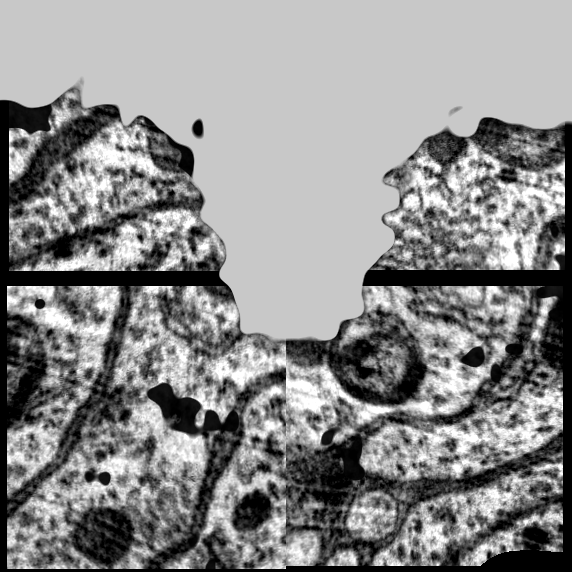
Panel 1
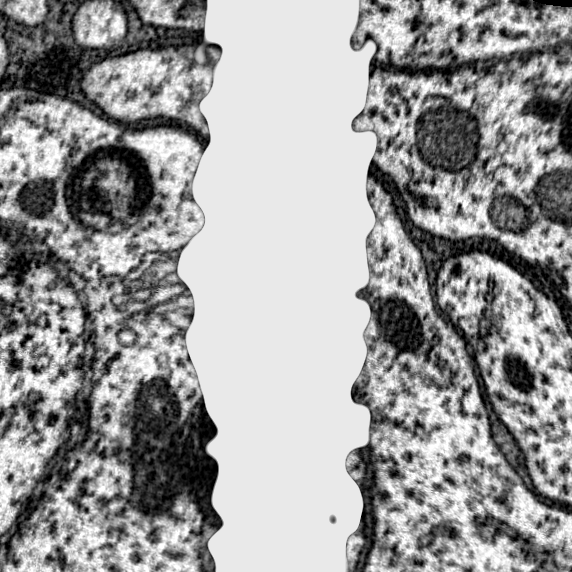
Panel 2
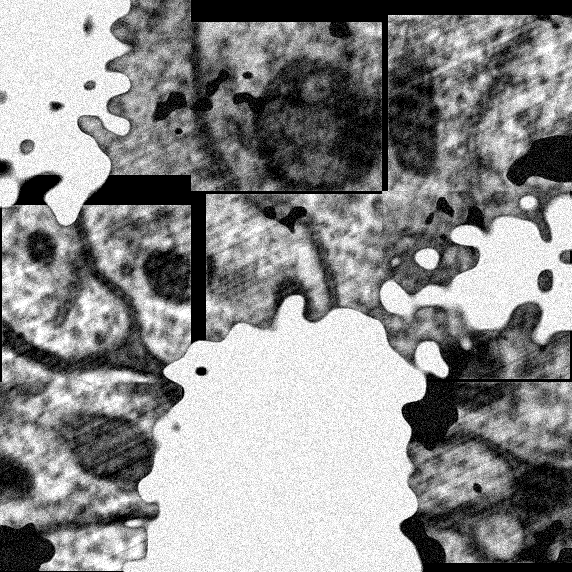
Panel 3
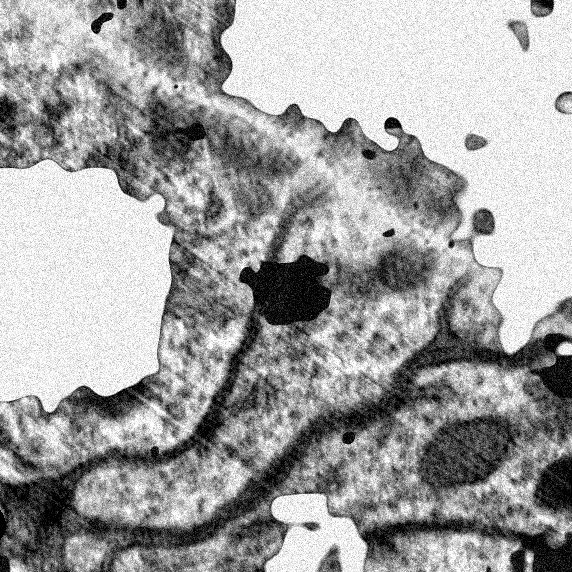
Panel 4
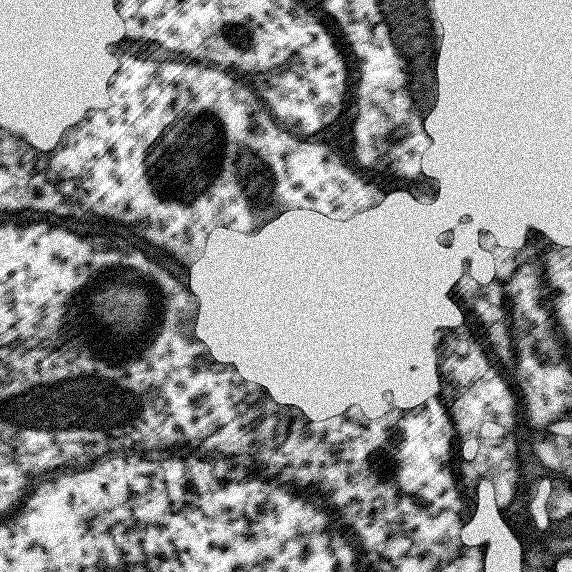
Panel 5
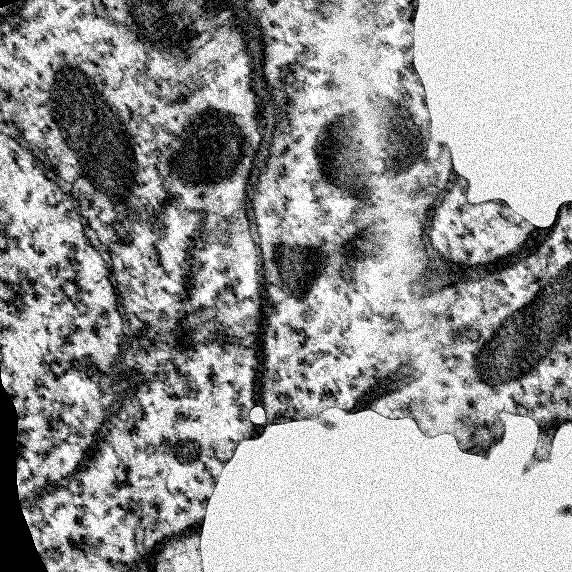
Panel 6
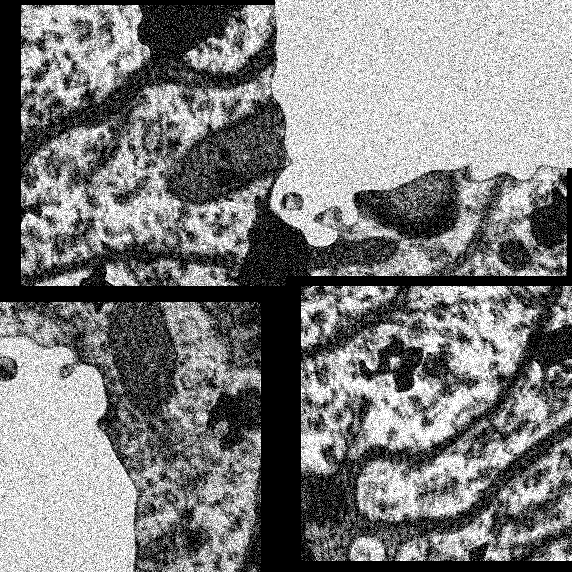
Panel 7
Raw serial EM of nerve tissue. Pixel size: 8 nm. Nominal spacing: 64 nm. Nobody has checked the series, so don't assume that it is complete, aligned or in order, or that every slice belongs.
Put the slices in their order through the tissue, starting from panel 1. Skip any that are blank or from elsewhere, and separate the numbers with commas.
1, 2, 3, 4, 5, 6, 7

